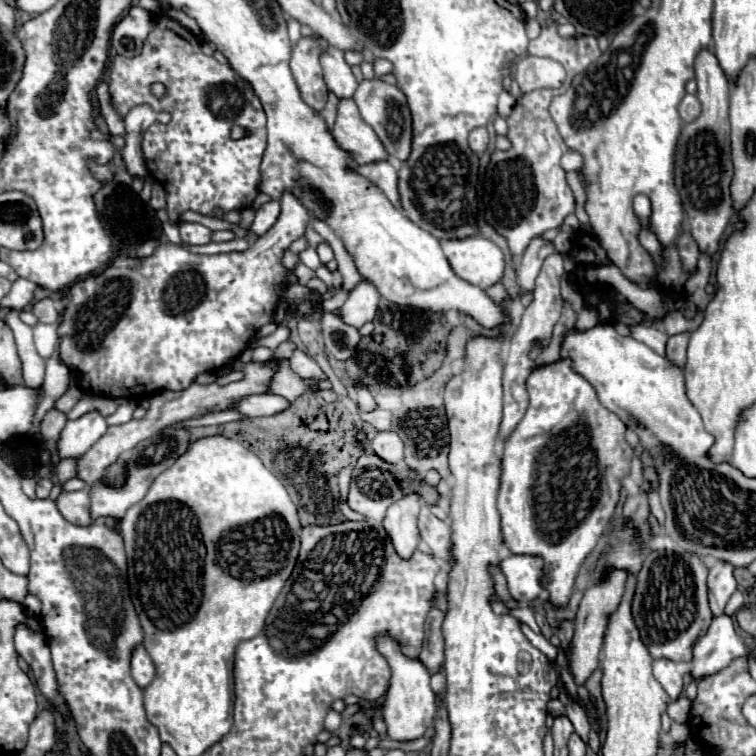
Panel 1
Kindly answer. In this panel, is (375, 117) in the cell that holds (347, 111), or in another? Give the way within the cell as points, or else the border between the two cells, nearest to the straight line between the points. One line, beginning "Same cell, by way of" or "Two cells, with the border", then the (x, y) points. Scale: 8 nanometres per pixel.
Two cells, with the border (353, 98), (360, 110), (362, 119), (374, 129), (380, 141), (386, 147), (390, 160)

